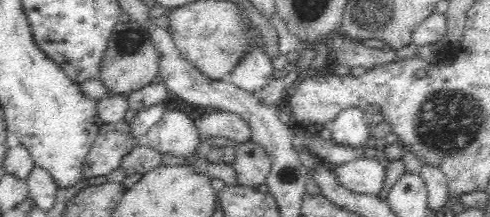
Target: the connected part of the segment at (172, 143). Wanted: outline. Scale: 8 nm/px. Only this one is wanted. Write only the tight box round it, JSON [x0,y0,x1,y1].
[141,109,205,156]

